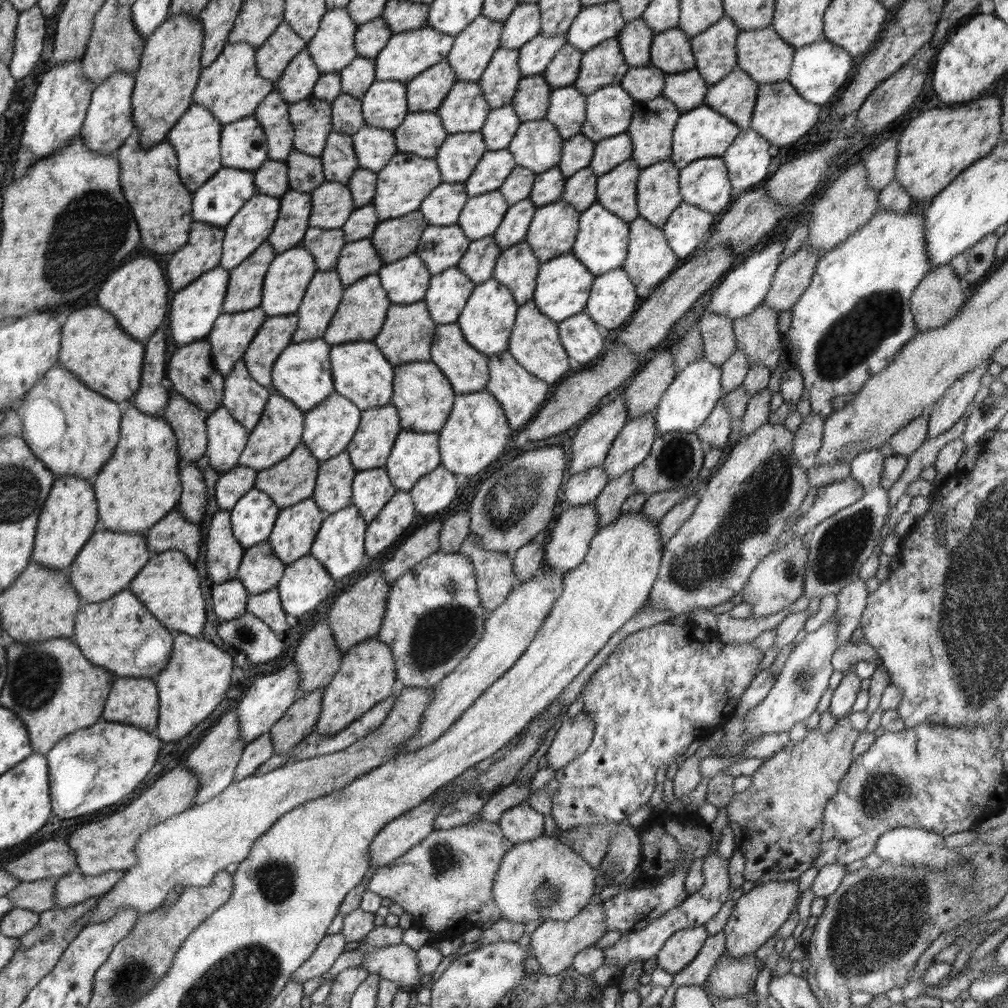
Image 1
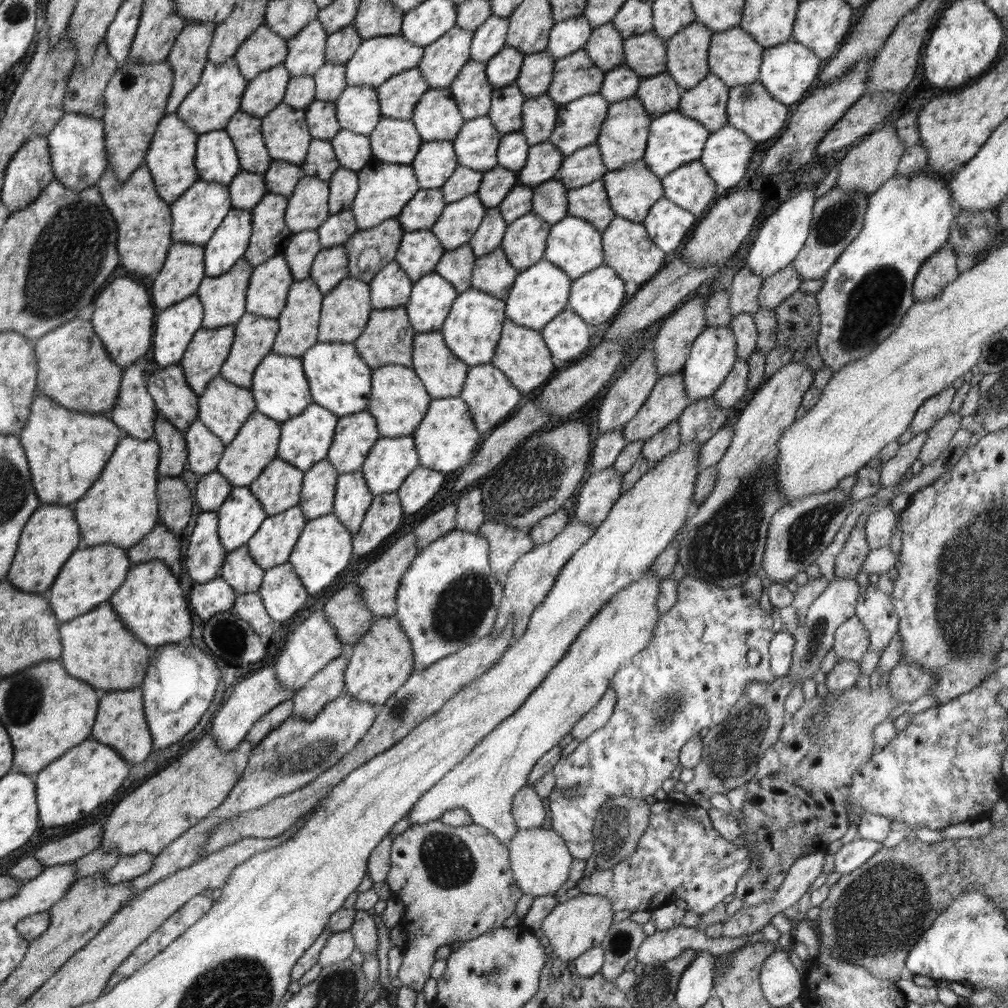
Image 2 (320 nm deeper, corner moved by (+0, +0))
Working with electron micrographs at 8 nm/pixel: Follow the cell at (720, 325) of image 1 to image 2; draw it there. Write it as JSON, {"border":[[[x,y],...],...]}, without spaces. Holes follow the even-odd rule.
{"border":[[[744,265],[740,271],[735,274],[732,284],[728,287],[730,314],[732,318],[738,314],[748,314],[753,316],[760,310],[759,294],[763,286],[763,280],[754,274],[754,271]]]}

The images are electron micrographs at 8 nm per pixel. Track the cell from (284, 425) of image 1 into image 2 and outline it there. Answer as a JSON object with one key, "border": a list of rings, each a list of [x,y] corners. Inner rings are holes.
{"border":[[[254,411],[246,419],[242,428],[238,430],[234,441],[230,442],[230,445],[226,445],[226,450],[224,450],[222,458],[218,461],[217,471],[233,487],[248,487],[260,476],[266,465],[277,457],[281,424],[282,422],[268,418],[261,412]]]}

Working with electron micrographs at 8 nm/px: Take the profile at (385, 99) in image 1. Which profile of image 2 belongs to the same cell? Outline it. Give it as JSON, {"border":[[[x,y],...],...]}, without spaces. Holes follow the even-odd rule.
{"border":[[[349,86],[335,100],[337,119],[342,130],[351,130],[367,137],[380,120],[380,102],[372,86]]]}

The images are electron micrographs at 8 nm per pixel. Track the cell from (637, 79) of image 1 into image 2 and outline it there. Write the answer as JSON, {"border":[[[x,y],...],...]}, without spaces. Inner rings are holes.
{"border":[[[625,63],[607,70],[599,93],[608,103],[620,102],[634,97],[642,77]]]}

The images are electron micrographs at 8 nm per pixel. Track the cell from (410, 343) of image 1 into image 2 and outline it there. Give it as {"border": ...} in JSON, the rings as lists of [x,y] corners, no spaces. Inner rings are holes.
{"border":[[[405,306],[394,309],[373,309],[366,328],[362,330],[362,334],[353,344],[358,354],[361,355],[361,359],[372,370],[384,365],[410,367],[413,364],[413,355],[415,354],[415,334],[416,330],[410,325]]]}

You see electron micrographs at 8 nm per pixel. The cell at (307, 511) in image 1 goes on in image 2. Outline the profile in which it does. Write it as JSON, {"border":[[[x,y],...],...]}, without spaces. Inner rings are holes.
{"border":[[[298,505],[268,516],[247,542],[254,562],[268,570],[289,560],[292,549],[308,519]]]}

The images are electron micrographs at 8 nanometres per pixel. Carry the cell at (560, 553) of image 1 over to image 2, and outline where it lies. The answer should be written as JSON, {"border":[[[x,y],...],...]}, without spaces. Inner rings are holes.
{"border":[[[614,465],[591,473],[576,500],[575,518],[593,526],[593,531],[606,520],[610,509],[623,493],[622,477]]]}

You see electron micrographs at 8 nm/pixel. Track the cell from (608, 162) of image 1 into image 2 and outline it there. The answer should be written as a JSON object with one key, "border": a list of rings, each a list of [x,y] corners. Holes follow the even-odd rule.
{"border":[[[594,143],[564,157],[555,180],[562,182],[568,189],[577,189],[600,180],[607,172],[606,166],[603,165],[601,150],[597,143]]]}

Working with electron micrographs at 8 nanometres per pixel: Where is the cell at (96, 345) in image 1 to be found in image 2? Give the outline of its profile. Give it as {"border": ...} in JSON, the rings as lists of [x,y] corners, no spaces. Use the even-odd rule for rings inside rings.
{"border":[[[74,318],[50,330],[34,344],[38,366],[36,390],[39,394],[45,394],[68,410],[84,414],[112,412],[124,370],[111,359],[102,340],[94,333],[90,320]]]}

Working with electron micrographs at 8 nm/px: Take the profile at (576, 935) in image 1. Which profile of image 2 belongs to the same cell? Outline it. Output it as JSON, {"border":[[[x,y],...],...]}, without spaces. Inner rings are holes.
{"border":[[[581,893],[564,903],[557,903],[552,912],[544,918],[541,929],[550,941],[553,952],[563,961],[574,961],[592,947],[601,947],[613,922],[610,901],[603,896]]]}

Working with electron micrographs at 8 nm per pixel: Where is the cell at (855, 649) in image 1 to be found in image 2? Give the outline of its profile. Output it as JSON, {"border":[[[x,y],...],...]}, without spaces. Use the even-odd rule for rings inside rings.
{"border":[[[855,614],[836,629],[833,650],[838,659],[857,663],[868,652],[869,632]]]}

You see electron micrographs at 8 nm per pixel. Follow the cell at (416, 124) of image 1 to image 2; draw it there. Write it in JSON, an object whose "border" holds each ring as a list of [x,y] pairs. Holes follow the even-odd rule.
{"border":[[[380,117],[369,139],[373,158],[392,164],[411,164],[423,141],[411,120],[386,117]]]}

